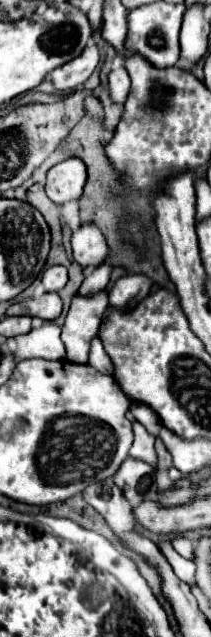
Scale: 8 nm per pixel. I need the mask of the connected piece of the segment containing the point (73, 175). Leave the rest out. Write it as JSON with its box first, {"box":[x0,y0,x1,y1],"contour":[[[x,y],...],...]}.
{"box":[46,157,86,205],"contour":[[[70,157],[48,171],[46,193],[54,203],[62,205],[80,199],[84,183],[86,183],[86,165],[78,157]]]}

